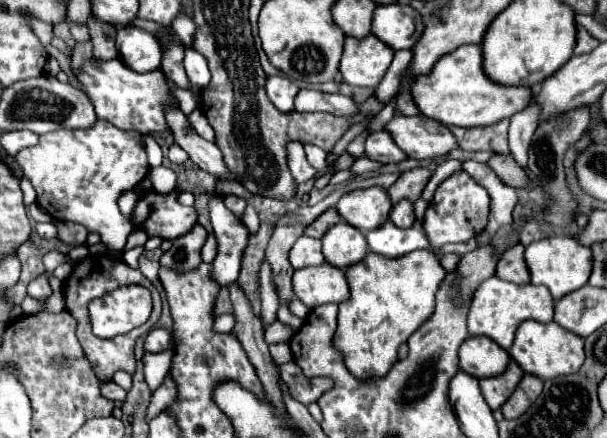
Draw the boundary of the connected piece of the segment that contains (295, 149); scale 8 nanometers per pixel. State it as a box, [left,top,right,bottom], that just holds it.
[287,141,317,183]

